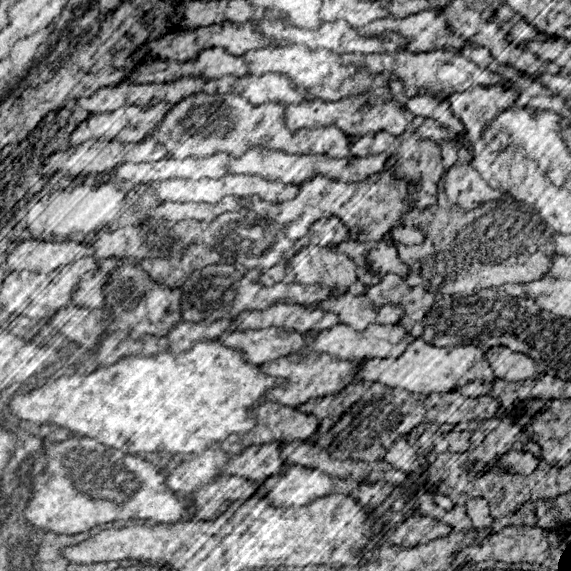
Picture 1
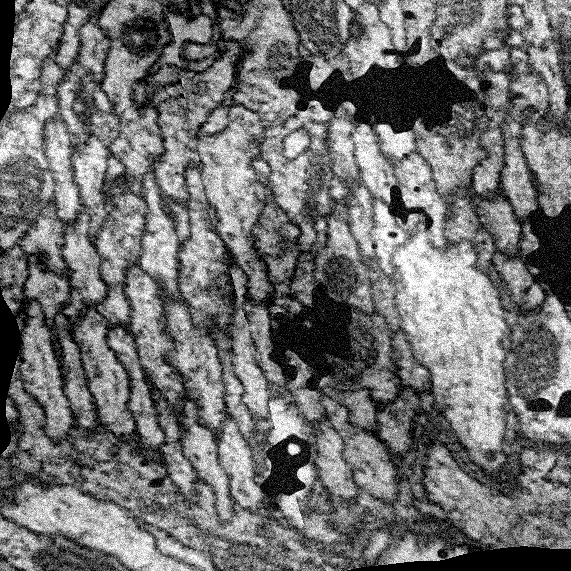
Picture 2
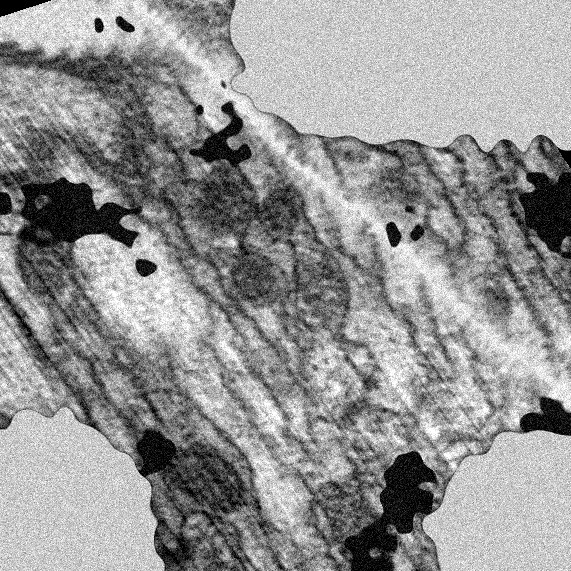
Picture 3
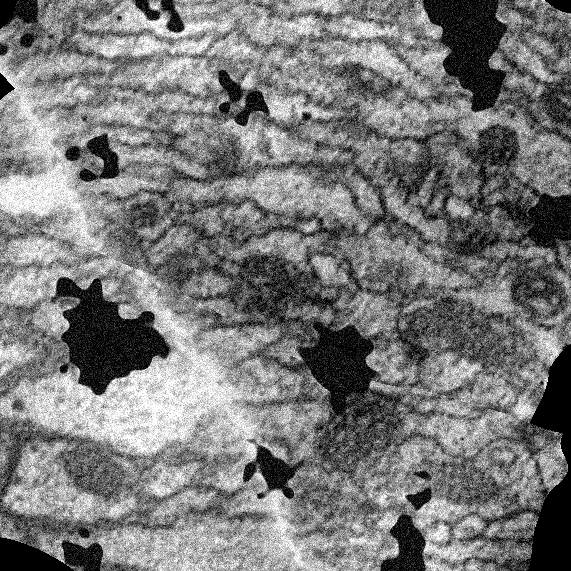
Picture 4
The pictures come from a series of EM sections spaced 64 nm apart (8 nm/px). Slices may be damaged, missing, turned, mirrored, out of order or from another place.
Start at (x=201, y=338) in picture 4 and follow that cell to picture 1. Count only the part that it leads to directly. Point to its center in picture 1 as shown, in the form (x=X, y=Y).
(x=259, y=347)

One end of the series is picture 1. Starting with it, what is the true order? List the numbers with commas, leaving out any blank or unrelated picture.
1, 3, 2, 4

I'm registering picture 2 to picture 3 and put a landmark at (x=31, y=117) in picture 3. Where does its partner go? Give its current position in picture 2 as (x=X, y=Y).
(x=501, y=496)

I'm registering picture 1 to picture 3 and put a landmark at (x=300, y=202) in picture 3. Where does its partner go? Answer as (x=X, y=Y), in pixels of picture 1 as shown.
(x=159, y=219)

